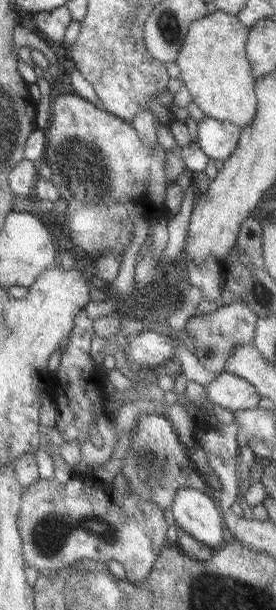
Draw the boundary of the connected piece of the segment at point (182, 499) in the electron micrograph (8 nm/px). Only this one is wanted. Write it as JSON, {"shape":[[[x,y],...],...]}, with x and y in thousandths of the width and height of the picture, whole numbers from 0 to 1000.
{"shape":[[[641,802],[616,836],[641,867],[717,890],[783,898],[815,889],[822,875],[786,823],[728,805]]]}

